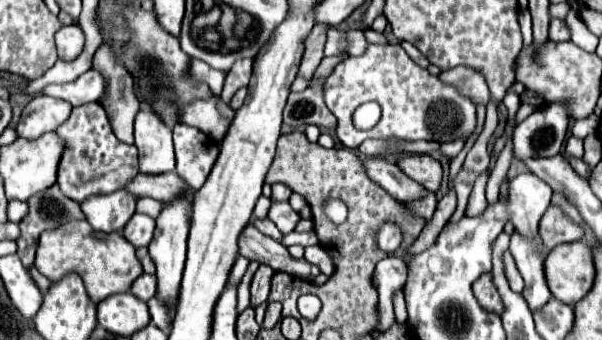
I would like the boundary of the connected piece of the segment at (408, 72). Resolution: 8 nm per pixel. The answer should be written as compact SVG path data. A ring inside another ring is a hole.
M369 45L365 55L343 59L327 77L323 97L329 111L337 117L337 139L349 149L357 149L365 139L397 137L413 141L413 129L417 129L417 139L439 143L447 143L461 135L469 137L475 129L475 105L451 85L441 83L439 77L421 69L401 45ZM367 101L377 101L383 115L371 131L357 131L351 117L353 111Z

